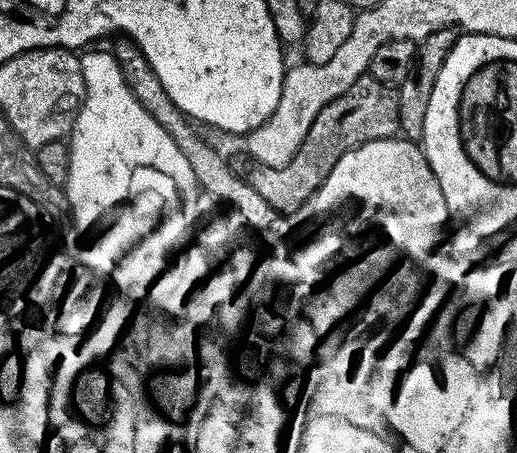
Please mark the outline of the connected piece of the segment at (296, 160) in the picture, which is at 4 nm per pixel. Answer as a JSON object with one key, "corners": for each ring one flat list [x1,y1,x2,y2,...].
{"corners":[[365,74,359,76,334,102,322,106,318,118,310,126,298,154,286,162,286,166,265,166,253,156,241,154,237,160,231,161,234,174,246,182,259,194,266,198,274,210,285,214,293,214,304,203,315,197,316,191,326,182,330,170,338,166,338,158,366,142,375,140,391,140,400,132,400,115,398,114,397,89,391,84,383,84,378,79]]}

